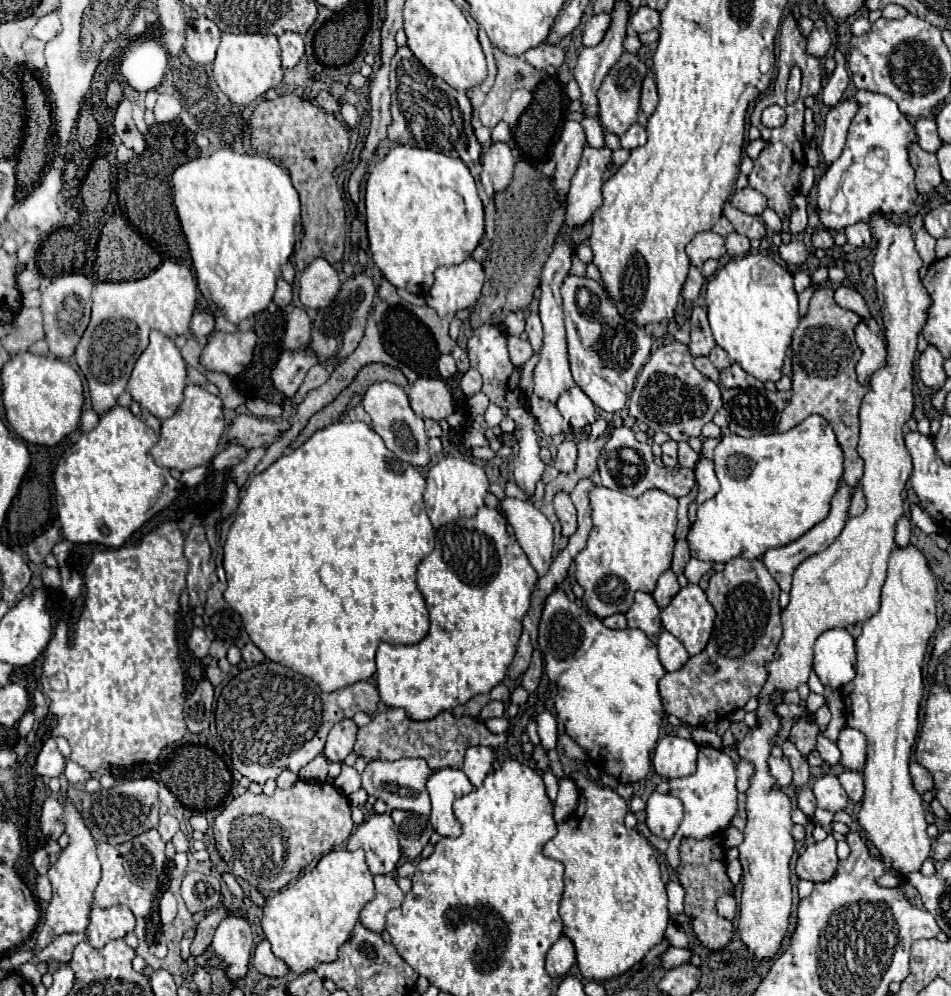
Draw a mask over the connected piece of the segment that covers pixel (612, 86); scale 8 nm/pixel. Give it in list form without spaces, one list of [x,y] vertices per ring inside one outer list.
[[[624,52],[624,56],[620,56],[620,60],[612,66],[612,72],[608,72],[608,80],[604,80],[598,92],[600,120],[608,132],[622,136],[632,124],[636,124],[638,108],[640,108],[640,90],[646,74],[648,74],[646,64],[636,54],[630,52]]]

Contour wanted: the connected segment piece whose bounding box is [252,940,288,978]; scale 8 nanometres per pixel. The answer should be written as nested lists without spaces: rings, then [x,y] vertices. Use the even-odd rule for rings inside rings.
[[[262,940],[262,942],[256,946],[252,964],[254,964],[254,968],[256,968],[260,974],[266,974],[266,976],[272,976],[272,978],[286,976],[286,972],[288,972],[288,966],[286,966],[280,958],[276,958],[276,956],[272,954],[268,940]]]

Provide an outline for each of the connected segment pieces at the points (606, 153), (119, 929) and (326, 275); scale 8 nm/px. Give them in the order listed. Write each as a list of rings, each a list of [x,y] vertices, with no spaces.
[[[586,146],[568,190],[566,226],[582,226],[602,204],[602,174],[610,166],[612,150]]]
[[[92,906],[90,924],[86,928],[88,942],[94,948],[102,948],[110,940],[124,938],[136,926],[136,918],[128,906],[112,906],[112,908],[98,908]]]
[[[316,258],[300,276],[300,302],[306,308],[326,308],[338,290],[338,272],[324,258]]]

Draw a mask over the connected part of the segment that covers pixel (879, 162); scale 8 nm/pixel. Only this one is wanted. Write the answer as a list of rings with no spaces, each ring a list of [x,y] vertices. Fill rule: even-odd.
[[[858,90],[854,96],[860,104],[850,130],[846,146],[838,160],[830,164],[818,182],[818,212],[824,228],[846,228],[856,222],[868,222],[874,214],[892,216],[908,214],[918,192],[914,186],[914,168],[908,160],[908,144],[916,142],[914,124],[898,110],[898,104],[884,96]],[[844,176],[844,212],[832,210],[832,200],[838,196]]]

